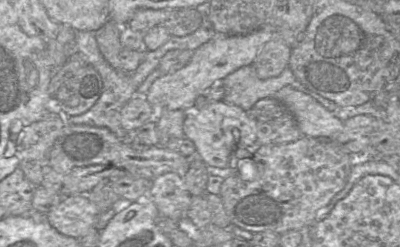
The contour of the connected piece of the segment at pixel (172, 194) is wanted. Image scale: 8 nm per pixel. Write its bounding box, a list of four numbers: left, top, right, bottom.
[150,172,192,221]

